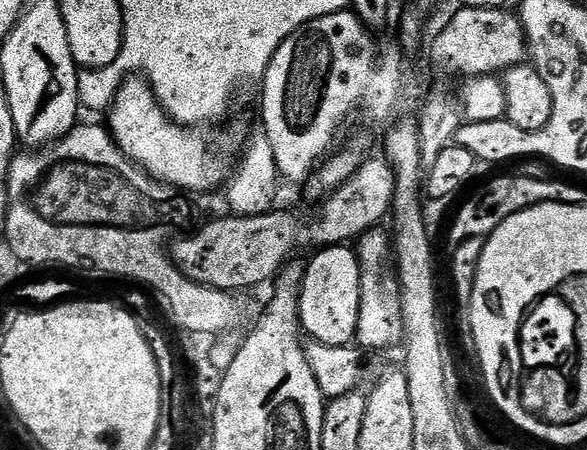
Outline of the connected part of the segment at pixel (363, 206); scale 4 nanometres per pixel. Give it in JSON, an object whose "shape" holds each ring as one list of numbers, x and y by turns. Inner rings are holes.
{"shape":[[381,157,361,161,359,168,327,198,323,199,320,215,308,230,308,238,323,248,351,243,368,230,379,227,389,213,394,193,394,175,388,162]]}

